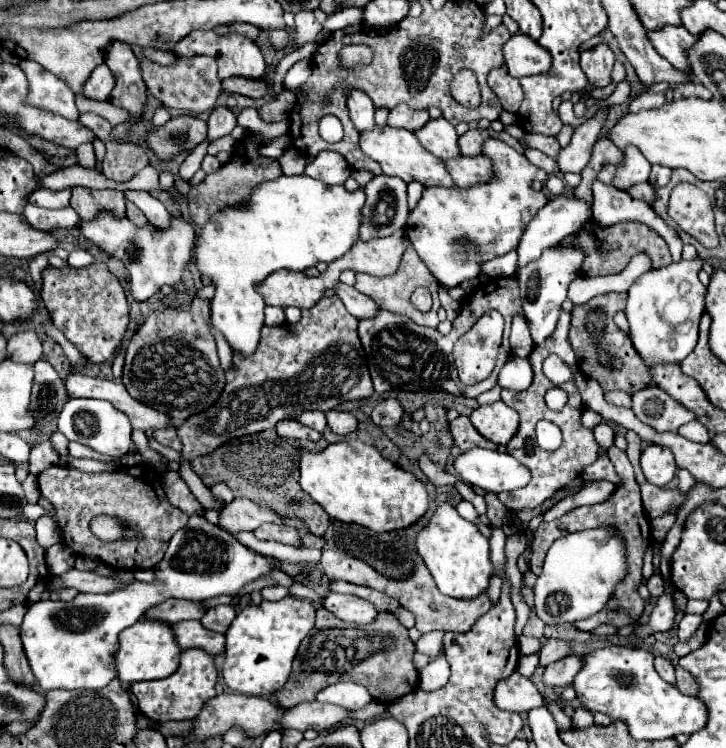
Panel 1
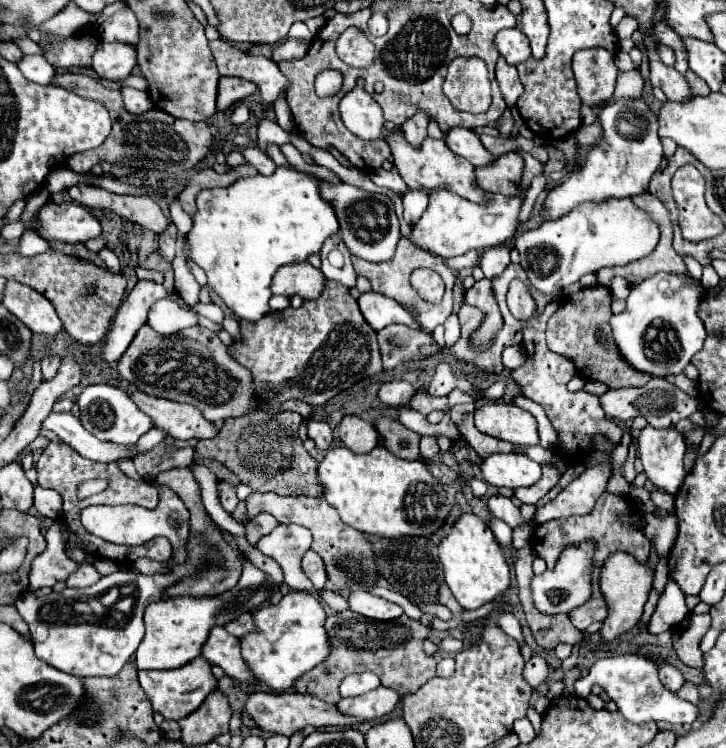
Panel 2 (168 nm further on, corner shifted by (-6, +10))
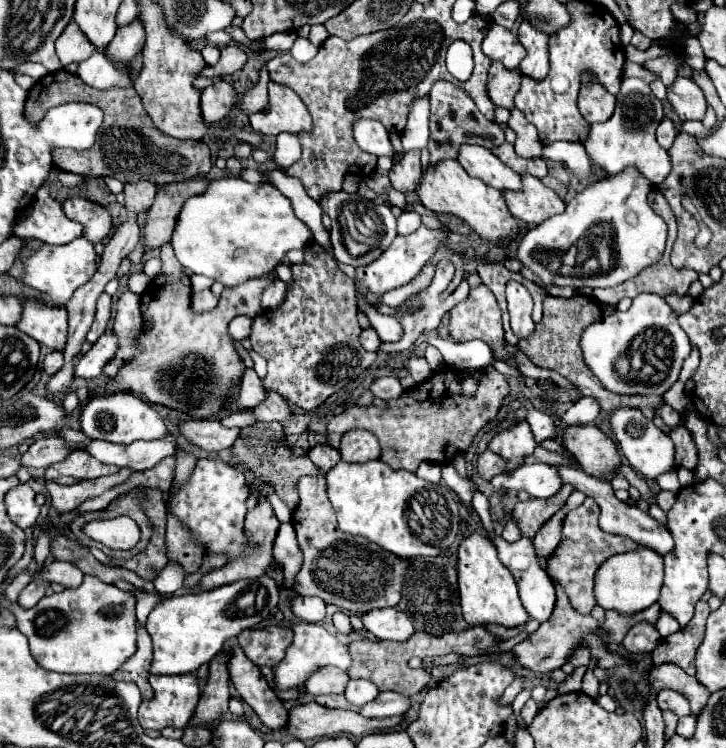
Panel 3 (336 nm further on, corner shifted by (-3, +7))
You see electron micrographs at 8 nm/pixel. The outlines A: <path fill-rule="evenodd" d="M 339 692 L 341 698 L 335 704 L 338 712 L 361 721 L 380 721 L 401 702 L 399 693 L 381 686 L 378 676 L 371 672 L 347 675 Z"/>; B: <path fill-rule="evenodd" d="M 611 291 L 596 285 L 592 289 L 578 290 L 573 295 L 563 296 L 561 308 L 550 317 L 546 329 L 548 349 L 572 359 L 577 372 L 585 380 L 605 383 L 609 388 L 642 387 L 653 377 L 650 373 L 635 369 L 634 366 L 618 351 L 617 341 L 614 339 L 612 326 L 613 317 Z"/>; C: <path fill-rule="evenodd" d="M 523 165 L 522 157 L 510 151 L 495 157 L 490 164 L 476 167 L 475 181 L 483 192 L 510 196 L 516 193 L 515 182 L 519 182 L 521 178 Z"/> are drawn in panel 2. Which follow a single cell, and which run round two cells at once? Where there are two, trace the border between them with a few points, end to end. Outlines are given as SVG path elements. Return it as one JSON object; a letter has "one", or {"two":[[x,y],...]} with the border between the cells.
{"A":{"two":[[380,686],[361,694],[341,698]]},"B":"one","C":"one"}

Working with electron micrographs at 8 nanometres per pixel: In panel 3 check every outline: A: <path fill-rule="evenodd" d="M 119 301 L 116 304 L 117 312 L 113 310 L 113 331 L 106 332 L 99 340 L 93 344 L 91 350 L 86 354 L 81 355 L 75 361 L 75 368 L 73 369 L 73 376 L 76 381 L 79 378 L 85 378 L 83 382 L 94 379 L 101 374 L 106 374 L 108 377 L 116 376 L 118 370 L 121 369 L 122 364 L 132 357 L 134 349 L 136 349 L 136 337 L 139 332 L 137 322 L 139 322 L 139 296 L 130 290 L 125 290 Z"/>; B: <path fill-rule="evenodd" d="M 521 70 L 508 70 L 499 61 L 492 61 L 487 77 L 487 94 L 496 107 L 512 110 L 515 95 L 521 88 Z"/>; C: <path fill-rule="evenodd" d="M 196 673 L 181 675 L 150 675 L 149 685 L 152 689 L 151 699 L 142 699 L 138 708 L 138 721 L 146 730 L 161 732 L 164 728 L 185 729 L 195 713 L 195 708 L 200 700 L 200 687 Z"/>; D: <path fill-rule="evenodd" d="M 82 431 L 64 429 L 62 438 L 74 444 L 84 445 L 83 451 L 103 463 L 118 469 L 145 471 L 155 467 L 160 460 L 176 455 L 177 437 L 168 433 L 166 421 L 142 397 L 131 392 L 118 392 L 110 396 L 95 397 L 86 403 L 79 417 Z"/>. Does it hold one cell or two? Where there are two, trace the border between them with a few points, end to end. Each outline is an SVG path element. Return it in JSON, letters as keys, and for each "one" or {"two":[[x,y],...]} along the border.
{"A":{"two":[[113,332],[116,337],[117,346],[114,353],[104,364],[101,370],[102,373]]},"B":"one","C":"one","D":{"two":[[82,430],[88,437],[93,439],[125,444],[136,439],[148,440],[168,433]]}}

